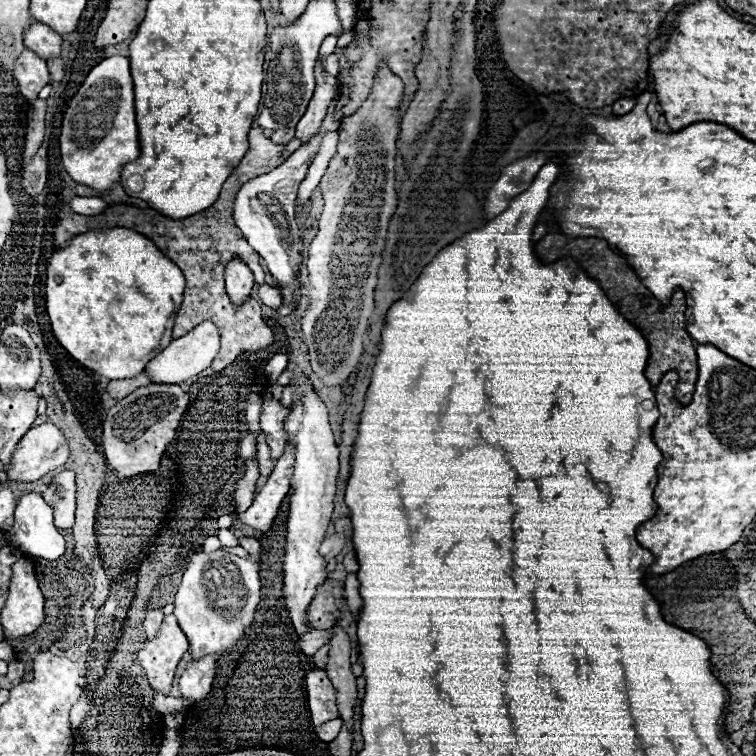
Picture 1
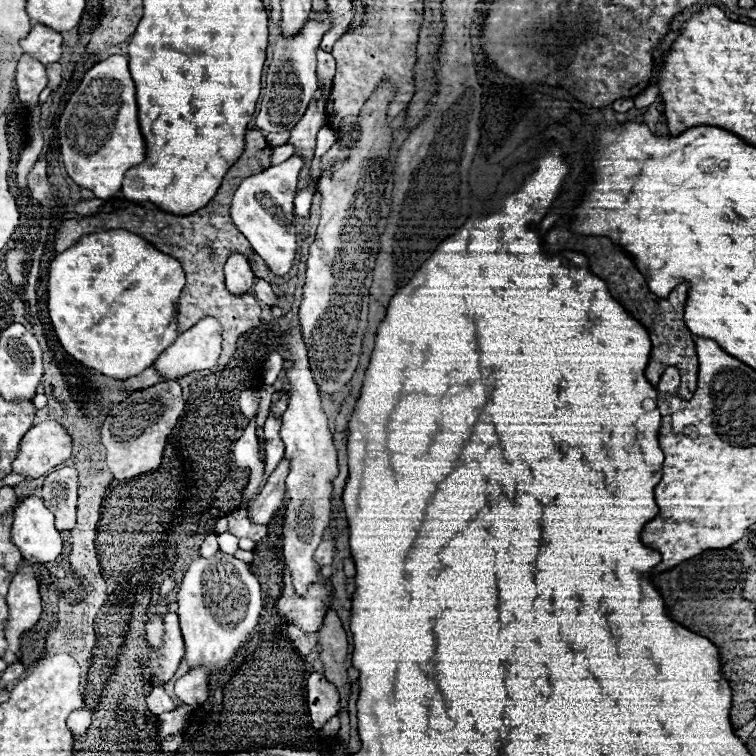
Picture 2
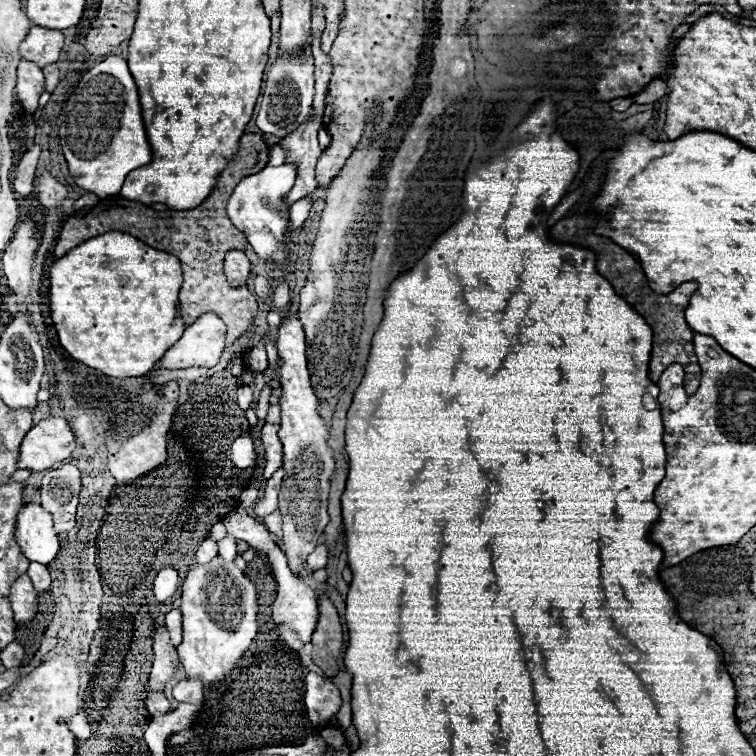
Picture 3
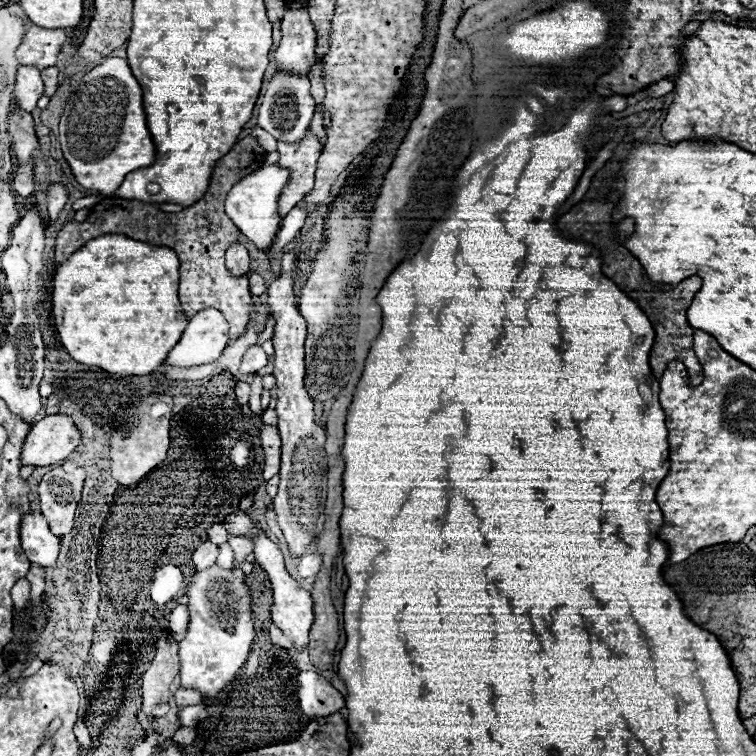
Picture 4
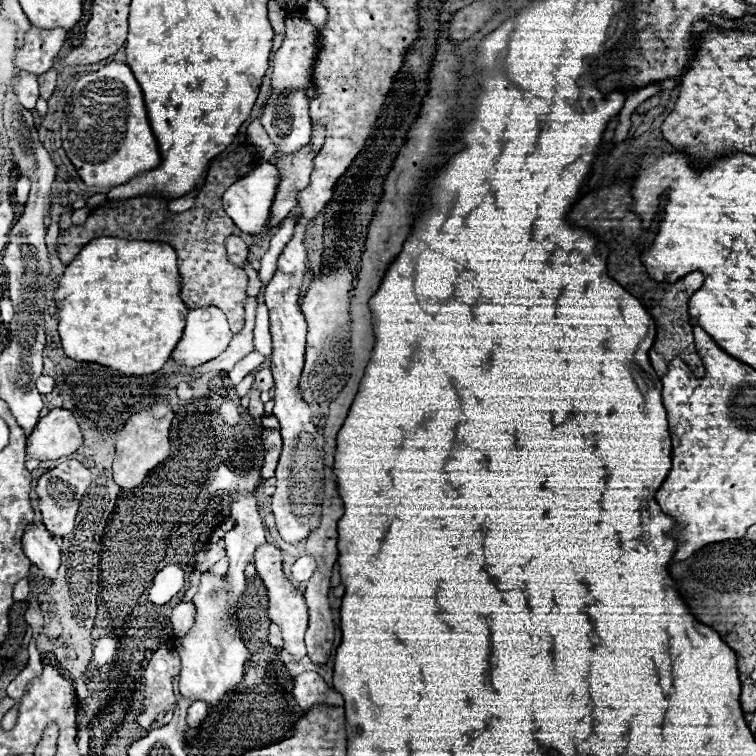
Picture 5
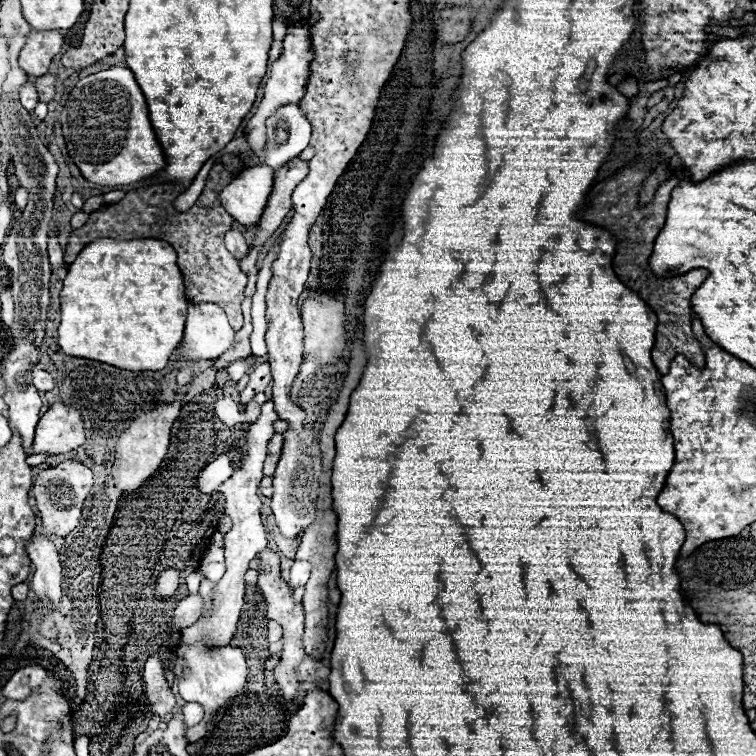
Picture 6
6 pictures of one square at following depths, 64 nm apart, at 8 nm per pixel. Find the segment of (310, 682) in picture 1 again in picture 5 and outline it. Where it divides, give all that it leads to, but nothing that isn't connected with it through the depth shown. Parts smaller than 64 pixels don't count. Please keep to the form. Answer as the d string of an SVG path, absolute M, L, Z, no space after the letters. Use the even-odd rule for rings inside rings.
M304 672L296 676L294 690L292 690L296 702L302 710L312 708L314 704L328 704L328 706L342 706L342 696L334 692L316 672Z

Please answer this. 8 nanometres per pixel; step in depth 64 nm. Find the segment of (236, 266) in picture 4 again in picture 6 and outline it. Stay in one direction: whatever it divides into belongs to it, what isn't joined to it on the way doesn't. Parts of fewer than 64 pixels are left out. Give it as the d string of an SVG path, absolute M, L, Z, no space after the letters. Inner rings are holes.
M236 228L226 232L224 242L226 242L226 248L232 252L234 258L242 258L248 252L248 244L244 240L244 234L240 230L236 230Z

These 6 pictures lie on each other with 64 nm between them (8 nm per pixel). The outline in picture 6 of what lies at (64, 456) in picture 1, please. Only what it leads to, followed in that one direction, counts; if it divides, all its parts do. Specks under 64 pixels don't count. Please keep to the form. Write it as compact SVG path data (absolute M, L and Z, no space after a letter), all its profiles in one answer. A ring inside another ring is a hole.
M54 402L40 418L34 436L34 454L64 454L84 444L84 422L80 410L72 404Z

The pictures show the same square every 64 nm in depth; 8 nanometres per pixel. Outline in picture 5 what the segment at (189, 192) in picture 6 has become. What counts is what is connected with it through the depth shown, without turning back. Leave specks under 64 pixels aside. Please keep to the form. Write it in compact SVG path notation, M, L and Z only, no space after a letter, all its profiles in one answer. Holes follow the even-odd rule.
M200 188L195 190L193 193L191 193L188 196L179 198L179 199L173 199L169 201L168 209L172 212L184 212L188 209L190 209L195 201L195 198L199 192Z

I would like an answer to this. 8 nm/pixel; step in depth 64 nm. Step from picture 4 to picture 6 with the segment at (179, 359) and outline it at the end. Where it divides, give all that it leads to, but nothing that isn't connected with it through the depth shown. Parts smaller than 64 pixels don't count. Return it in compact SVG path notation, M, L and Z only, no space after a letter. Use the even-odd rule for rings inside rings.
M212 302L190 304L180 352L186 360L214 360L234 346L234 330L224 310Z

